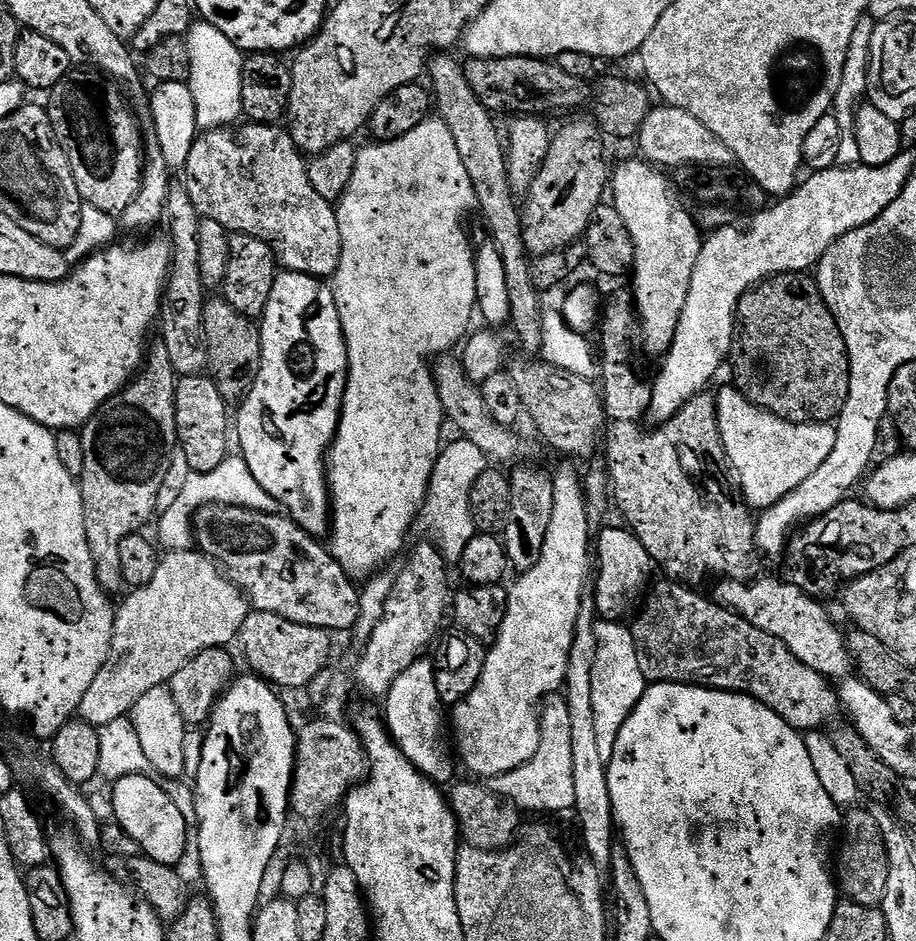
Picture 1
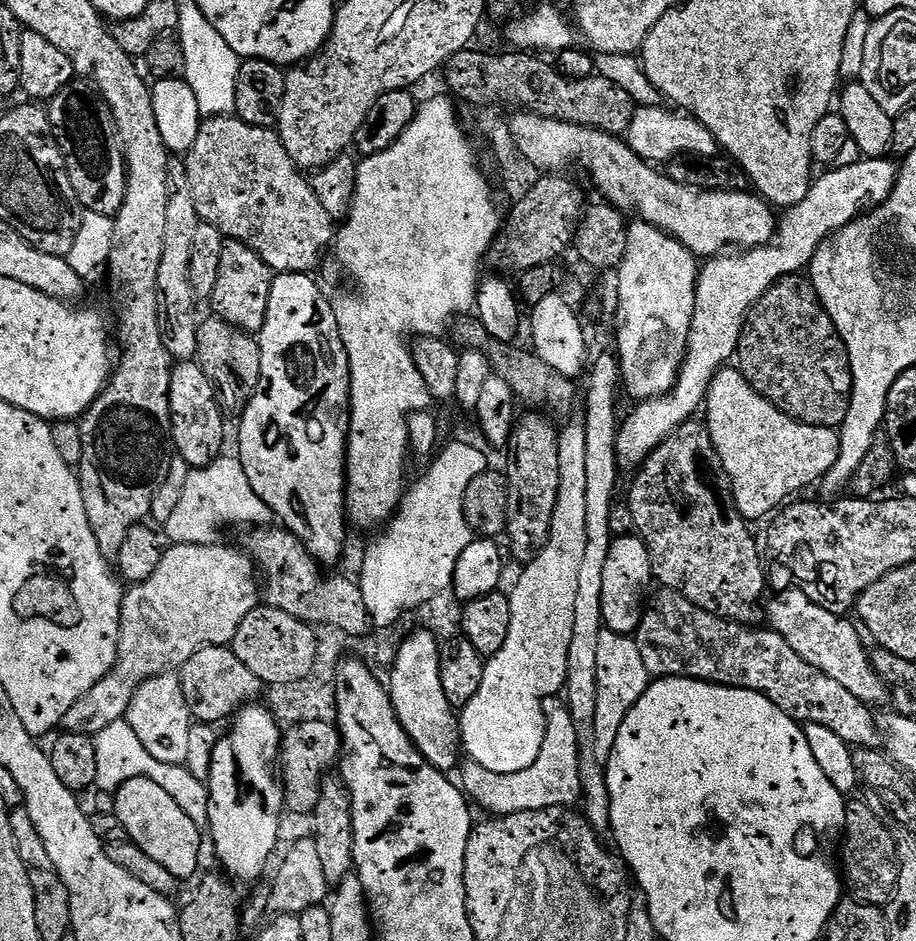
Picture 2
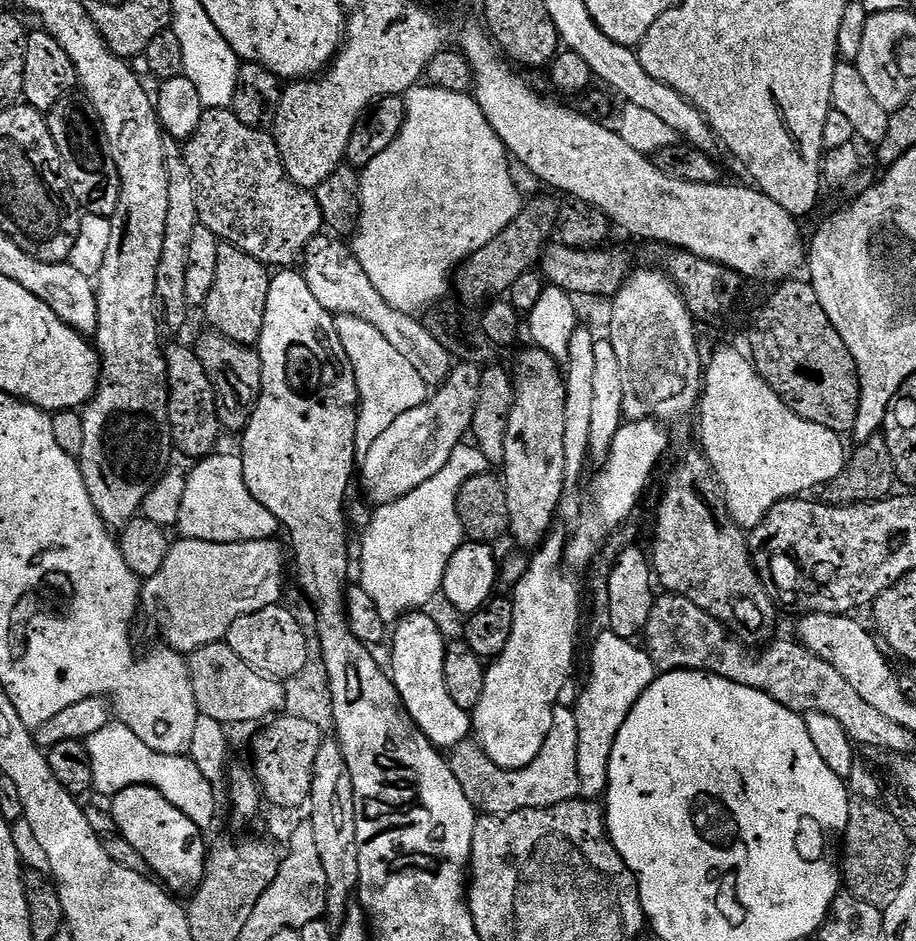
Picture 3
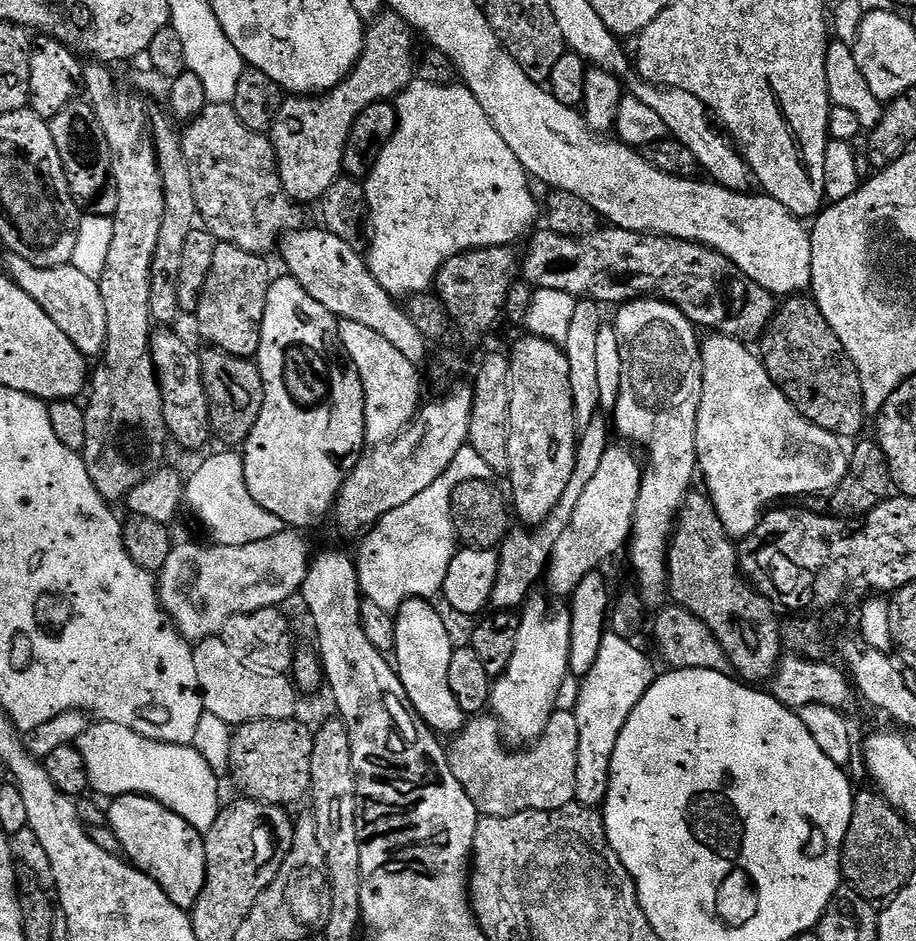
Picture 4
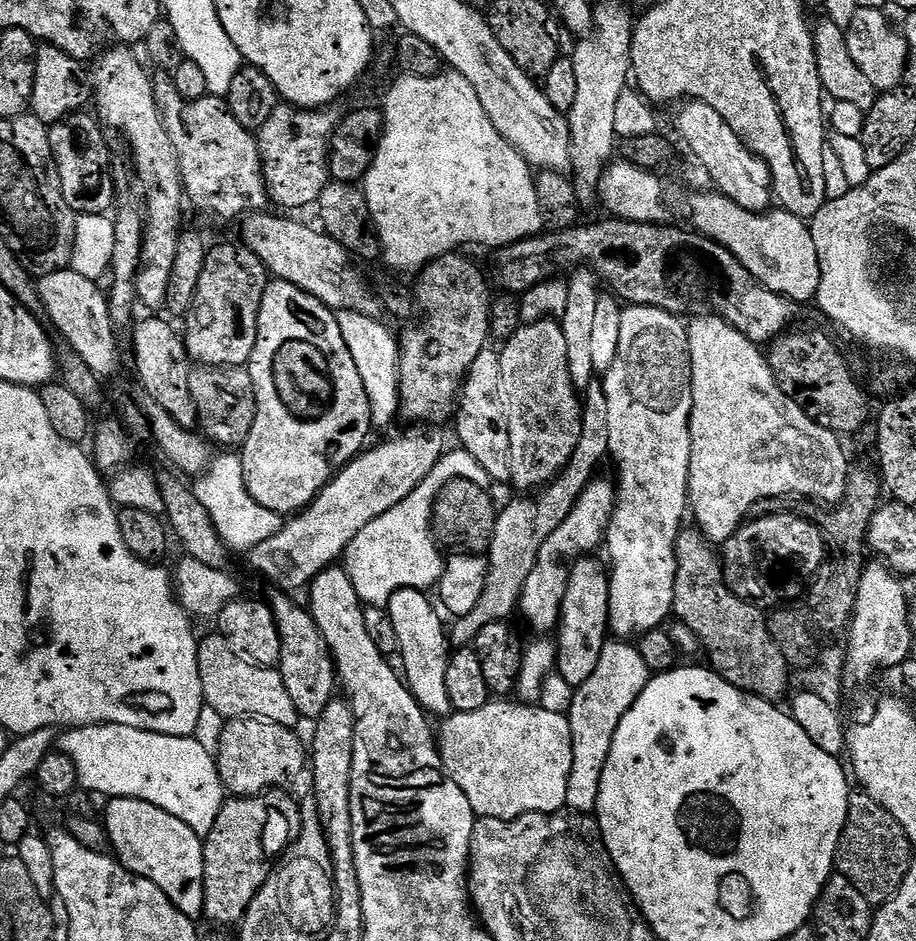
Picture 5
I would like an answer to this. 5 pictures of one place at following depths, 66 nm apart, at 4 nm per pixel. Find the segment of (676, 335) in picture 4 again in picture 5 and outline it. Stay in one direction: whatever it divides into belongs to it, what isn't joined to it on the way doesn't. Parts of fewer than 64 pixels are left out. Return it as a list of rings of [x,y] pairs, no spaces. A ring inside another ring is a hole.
[[[628,306],[622,311],[622,330],[618,334],[618,354],[614,358],[614,366],[610,366],[608,372],[603,373],[604,393],[606,394],[606,410],[608,411],[608,425],[610,426],[610,442],[608,443],[608,450],[611,459],[616,459],[616,464],[620,467],[620,480],[618,479],[618,491],[616,494],[616,508],[612,512],[612,521],[608,523],[608,534],[606,537],[606,549],[612,555],[612,568],[610,564],[610,579],[608,582],[608,589],[610,590],[610,602],[608,603],[608,627],[611,635],[616,638],[639,638],[645,632],[660,628],[663,625],[664,619],[669,619],[672,616],[672,607],[674,606],[674,578],[676,577],[676,539],[680,537],[682,531],[682,523],[680,519],[683,518],[684,512],[689,511],[690,501],[688,499],[688,479],[690,478],[690,446],[692,439],[690,438],[690,418],[692,417],[692,359],[690,358],[690,342],[688,341],[688,329],[685,321],[678,316],[672,316],[666,310],[661,308],[641,308],[639,306]]]

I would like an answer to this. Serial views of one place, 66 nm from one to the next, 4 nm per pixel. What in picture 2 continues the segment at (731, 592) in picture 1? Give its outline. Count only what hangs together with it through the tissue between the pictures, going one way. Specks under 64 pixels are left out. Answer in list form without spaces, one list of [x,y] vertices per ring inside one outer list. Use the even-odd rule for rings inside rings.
[[[785,588],[777,591],[775,595],[776,597],[772,601],[769,599],[766,604],[766,620],[769,620],[767,623],[771,631],[777,632],[782,638],[786,638],[786,642],[790,642],[790,646],[800,658],[833,678],[866,705],[877,706],[876,704],[887,698],[889,687],[873,670],[871,655],[867,646],[865,648],[854,622],[853,625],[847,617],[823,610],[811,602],[800,588]]]

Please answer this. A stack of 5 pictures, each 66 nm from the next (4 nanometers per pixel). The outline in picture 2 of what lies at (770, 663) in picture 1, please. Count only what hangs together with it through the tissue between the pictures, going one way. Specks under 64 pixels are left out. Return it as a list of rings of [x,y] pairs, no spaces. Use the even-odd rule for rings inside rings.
[[[660,590],[651,597],[650,603],[645,607],[644,617],[634,634],[634,639],[638,646],[638,654],[642,654],[642,662],[646,662],[649,677],[685,676],[688,680],[704,680],[708,684],[745,688],[770,698],[770,702],[774,702],[778,710],[785,712],[798,724],[829,727],[834,734],[847,742],[849,747],[874,750],[885,747],[884,734],[873,709],[841,684],[835,682],[833,678],[808,664],[804,658],[800,658],[790,646],[790,642],[786,642],[786,638],[782,638],[777,632],[767,627],[739,624],[721,616],[715,616],[694,606],[694,602],[687,600],[683,592]]]

